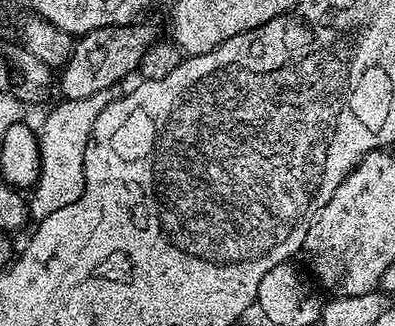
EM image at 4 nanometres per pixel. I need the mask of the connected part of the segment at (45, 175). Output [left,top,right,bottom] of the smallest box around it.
[30,84,122,221]

